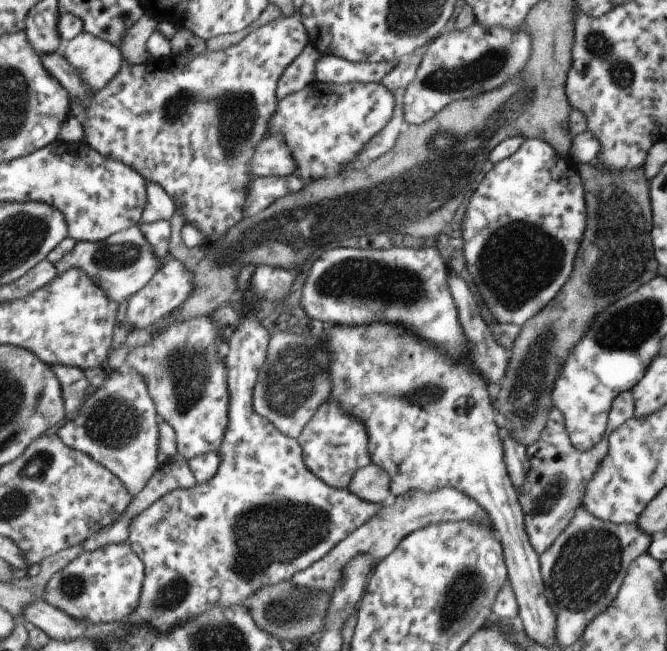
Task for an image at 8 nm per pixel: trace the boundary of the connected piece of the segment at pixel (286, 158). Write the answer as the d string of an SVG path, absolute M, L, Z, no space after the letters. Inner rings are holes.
M282 134L260 140L248 168L254 177L291 176L296 172Z

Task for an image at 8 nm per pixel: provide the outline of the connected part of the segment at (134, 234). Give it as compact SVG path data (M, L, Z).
M135 225L130 229L115 233L103 242L78 241L77 245L64 258L60 258L54 266L57 276L70 268L84 270L98 286L102 286L106 290L106 294L112 298L112 302L122 304L124 300L150 282L152 276L165 265L152 252L150 246L152 244L146 242L146 236L142 234L138 225Z

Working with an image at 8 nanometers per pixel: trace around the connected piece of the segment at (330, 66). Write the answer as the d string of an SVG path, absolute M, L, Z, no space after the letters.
M322 54L316 62L314 78L320 83L381 83L382 78L399 64L400 60L392 62L349 62L338 56Z

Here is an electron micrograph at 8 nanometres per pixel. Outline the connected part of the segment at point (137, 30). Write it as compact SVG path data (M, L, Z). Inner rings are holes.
M147 15L142 16L136 24L132 24L132 28L126 32L126 36L120 44L124 60L128 60L134 66L144 64L151 57L146 50L146 42L158 26L159 22Z

